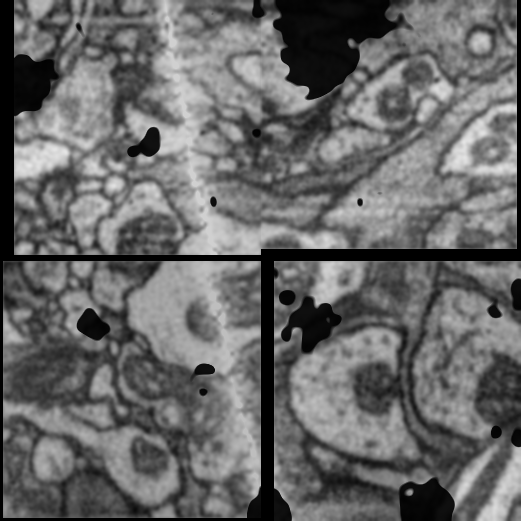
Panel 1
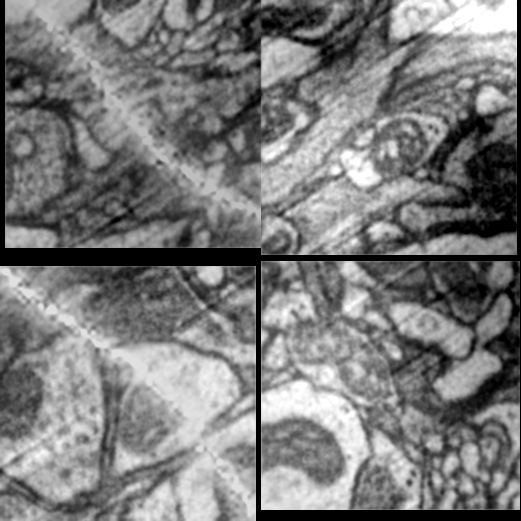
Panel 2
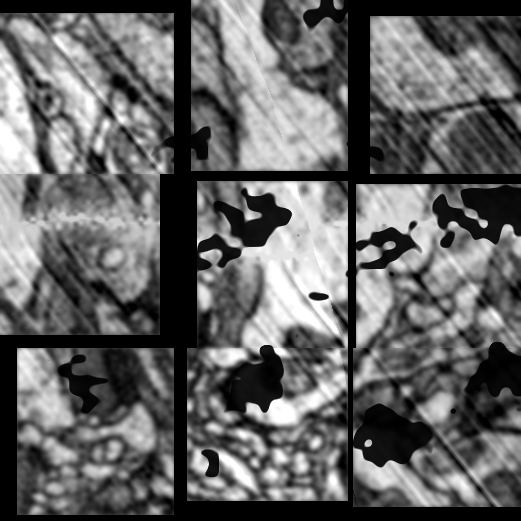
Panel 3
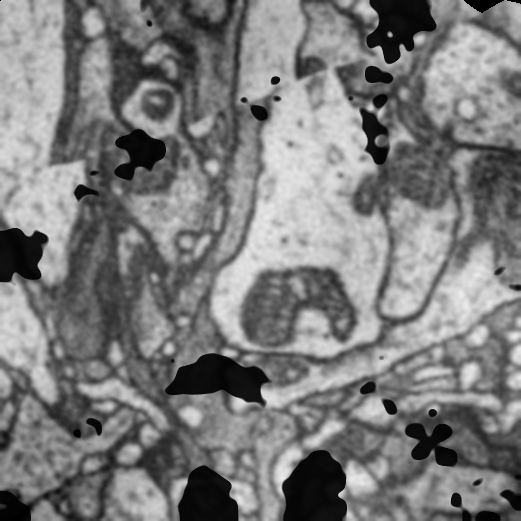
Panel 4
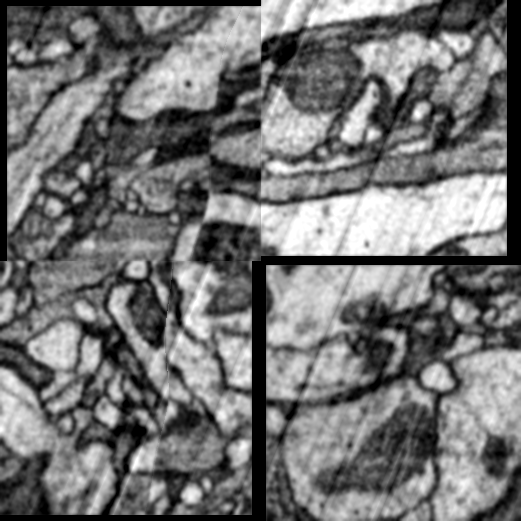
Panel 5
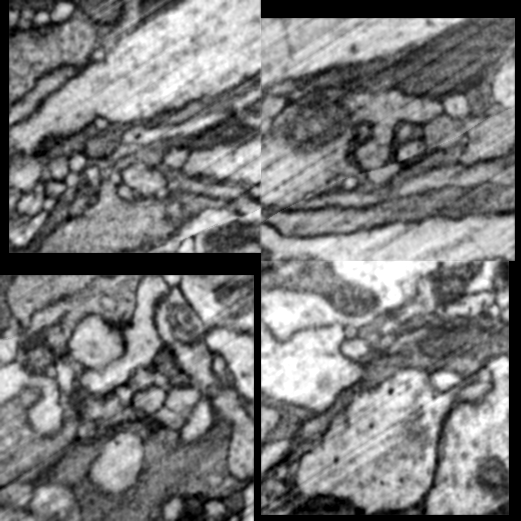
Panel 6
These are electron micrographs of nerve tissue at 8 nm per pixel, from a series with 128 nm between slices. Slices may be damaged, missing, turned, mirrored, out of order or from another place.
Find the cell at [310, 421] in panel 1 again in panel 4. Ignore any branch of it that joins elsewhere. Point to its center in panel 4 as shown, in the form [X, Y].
[423, 212]

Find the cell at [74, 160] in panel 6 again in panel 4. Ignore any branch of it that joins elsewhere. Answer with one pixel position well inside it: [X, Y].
[102, 407]

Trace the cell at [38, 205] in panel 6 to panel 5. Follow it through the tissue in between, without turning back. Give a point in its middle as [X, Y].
[55, 207]

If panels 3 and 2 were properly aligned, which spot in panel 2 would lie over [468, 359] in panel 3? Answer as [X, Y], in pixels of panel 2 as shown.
[355, 289]

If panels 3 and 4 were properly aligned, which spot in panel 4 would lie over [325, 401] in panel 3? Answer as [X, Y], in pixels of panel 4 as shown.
[285, 403]

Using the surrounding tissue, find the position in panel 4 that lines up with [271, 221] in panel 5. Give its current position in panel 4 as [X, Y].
[268, 230]

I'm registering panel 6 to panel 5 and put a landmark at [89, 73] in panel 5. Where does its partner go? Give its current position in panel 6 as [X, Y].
[75, 51]

